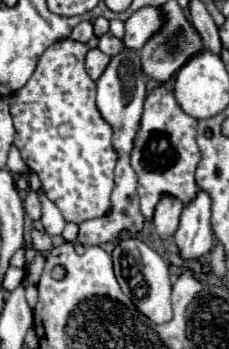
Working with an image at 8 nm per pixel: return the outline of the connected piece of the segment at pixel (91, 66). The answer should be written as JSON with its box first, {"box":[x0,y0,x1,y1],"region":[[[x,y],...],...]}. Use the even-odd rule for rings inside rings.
{"box":[86,49,110,81],"region":[[[90,49],[86,55],[86,71],[94,81],[102,75],[102,71],[106,69],[108,63],[110,63],[110,57],[104,55],[100,49]]]}

